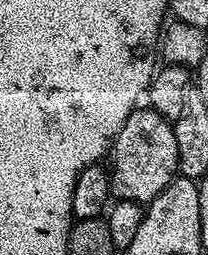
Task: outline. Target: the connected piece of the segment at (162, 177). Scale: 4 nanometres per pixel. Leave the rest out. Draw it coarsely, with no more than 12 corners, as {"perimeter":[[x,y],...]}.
{"perimeter":[[136,108],[112,147],[110,193],[148,204],[178,174],[174,123]]}

